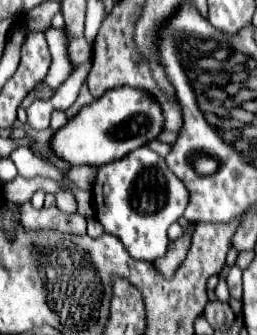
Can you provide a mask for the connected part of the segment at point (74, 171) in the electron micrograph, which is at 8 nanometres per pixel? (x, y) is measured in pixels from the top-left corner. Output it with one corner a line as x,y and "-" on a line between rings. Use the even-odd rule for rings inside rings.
81,166
81,168
71,168
65,174
65,180
69,180
75,188
79,190
91,190
93,180
95,180
95,166

